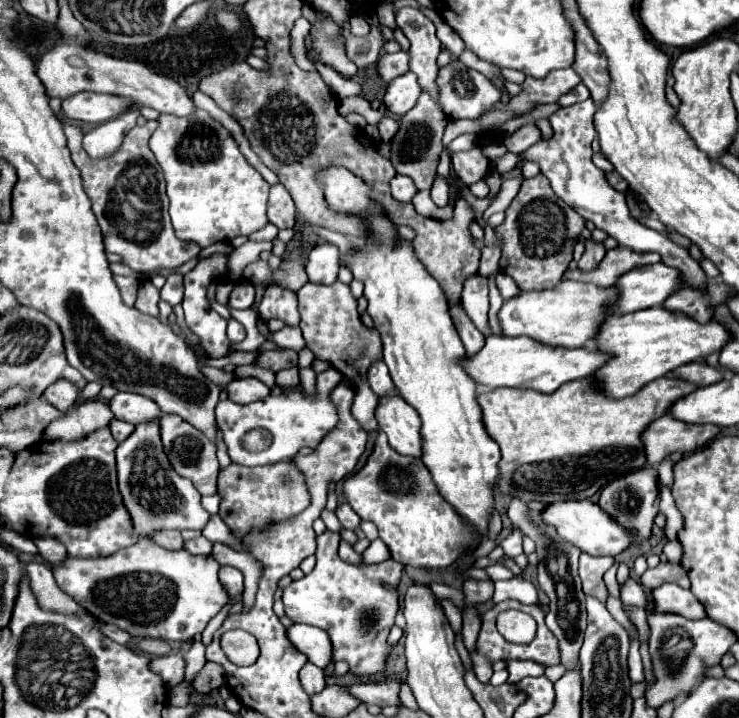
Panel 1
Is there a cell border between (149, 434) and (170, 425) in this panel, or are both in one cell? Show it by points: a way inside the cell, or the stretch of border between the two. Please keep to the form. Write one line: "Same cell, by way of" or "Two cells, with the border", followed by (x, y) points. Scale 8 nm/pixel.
Two cells, with the border (158, 420), (163, 447), (169, 461), (173, 464), (173, 469), (181, 477), (190, 479), (202, 496)

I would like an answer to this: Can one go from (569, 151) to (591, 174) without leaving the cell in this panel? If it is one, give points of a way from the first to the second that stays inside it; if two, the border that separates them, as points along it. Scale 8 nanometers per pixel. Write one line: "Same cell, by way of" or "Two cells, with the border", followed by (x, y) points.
Same cell, by way of (590, 166)

